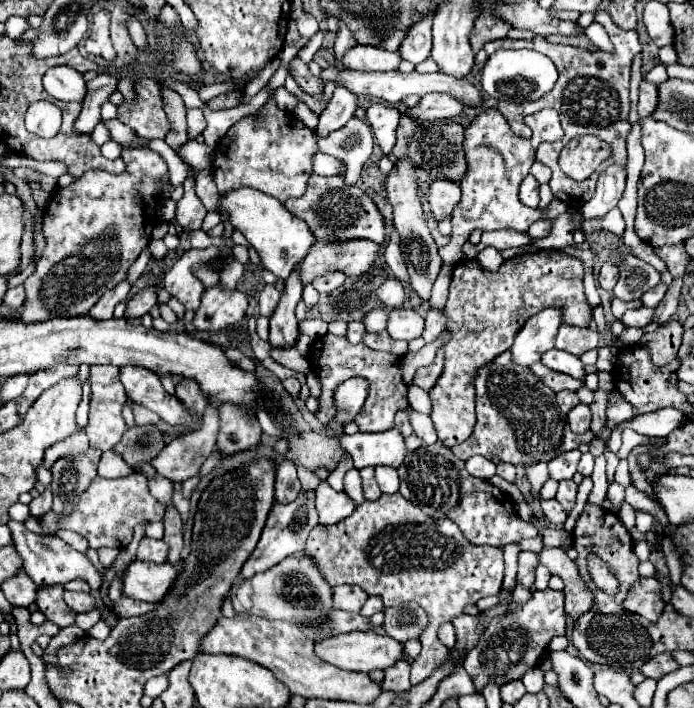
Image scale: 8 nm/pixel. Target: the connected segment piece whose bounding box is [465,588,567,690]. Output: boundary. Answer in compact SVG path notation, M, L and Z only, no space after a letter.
M535 590L533 596L523 604L513 604L505 614L499 614L481 634L475 648L465 656L465 670L469 672L477 690L483 690L485 684L503 686L509 680L521 680L523 674L537 666L543 656L547 656L547 646L551 638L565 636L567 614L563 608L563 592L557 590Z

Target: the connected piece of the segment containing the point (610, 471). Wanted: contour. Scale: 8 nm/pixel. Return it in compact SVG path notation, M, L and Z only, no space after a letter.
M605 446L603 454L607 462L607 482L611 484L614 480L615 468L617 468L617 465L619 464L619 459L616 453L610 452L607 446Z

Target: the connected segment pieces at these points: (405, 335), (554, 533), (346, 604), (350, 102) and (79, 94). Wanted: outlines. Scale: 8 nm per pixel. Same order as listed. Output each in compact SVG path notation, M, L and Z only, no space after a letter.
M409 306L393 308L389 312L389 322L387 322L387 332L393 340L405 340L411 342L421 336L423 332L423 318Z
M535 516L535 526L543 538L543 548L573 548L573 538L569 532L563 532L563 530L551 530L547 526L543 526L539 522L539 518Z
M337 586L333 588L333 602L337 610L347 610L347 612L359 612L361 606L365 604L369 596L359 588L359 586Z
M341 86L335 88L333 100L329 102L327 110L319 116L319 124L317 124L317 136L329 136L333 130L345 126L345 122L349 118L353 118L357 108L357 96L351 94L349 90L343 90Z
M71 66L49 68L43 76L43 88L55 100L65 100L65 102L81 102L87 92L83 76Z

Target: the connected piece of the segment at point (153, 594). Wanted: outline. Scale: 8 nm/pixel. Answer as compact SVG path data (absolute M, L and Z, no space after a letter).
M133 562L125 574L125 586L123 592L131 598L145 600L145 602L161 602L165 594L169 594L175 578L177 578L179 566L155 564L155 562Z

